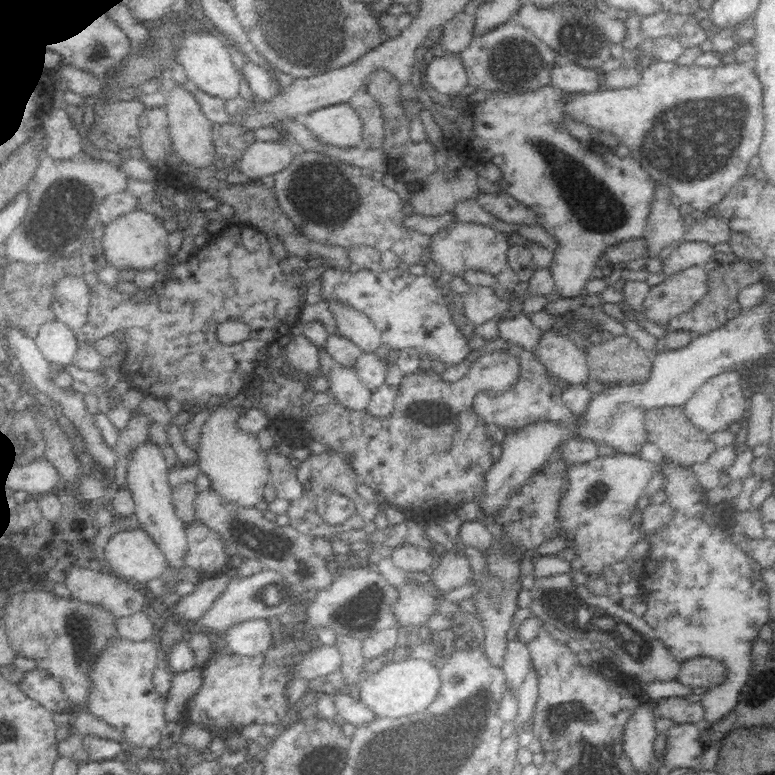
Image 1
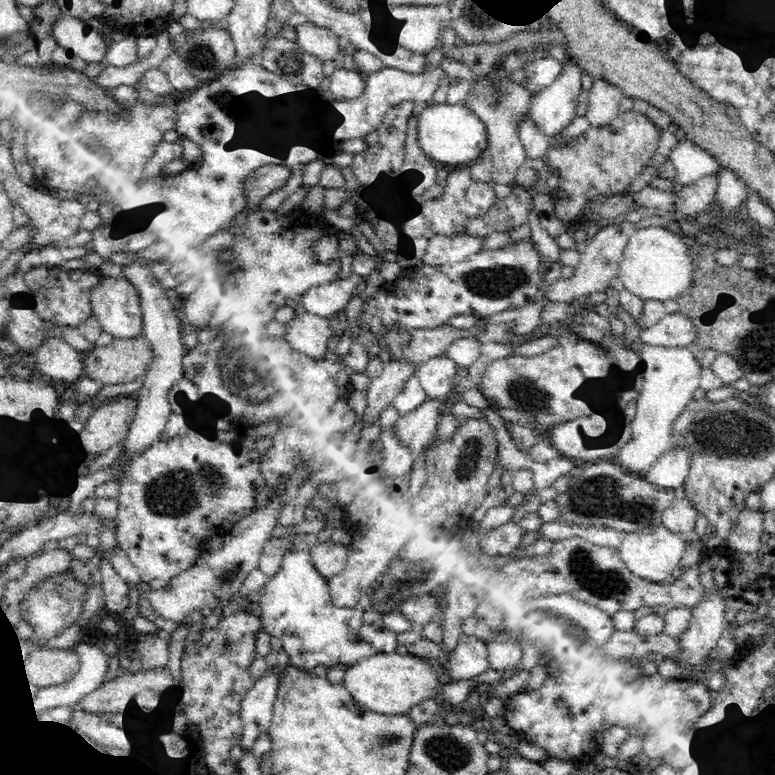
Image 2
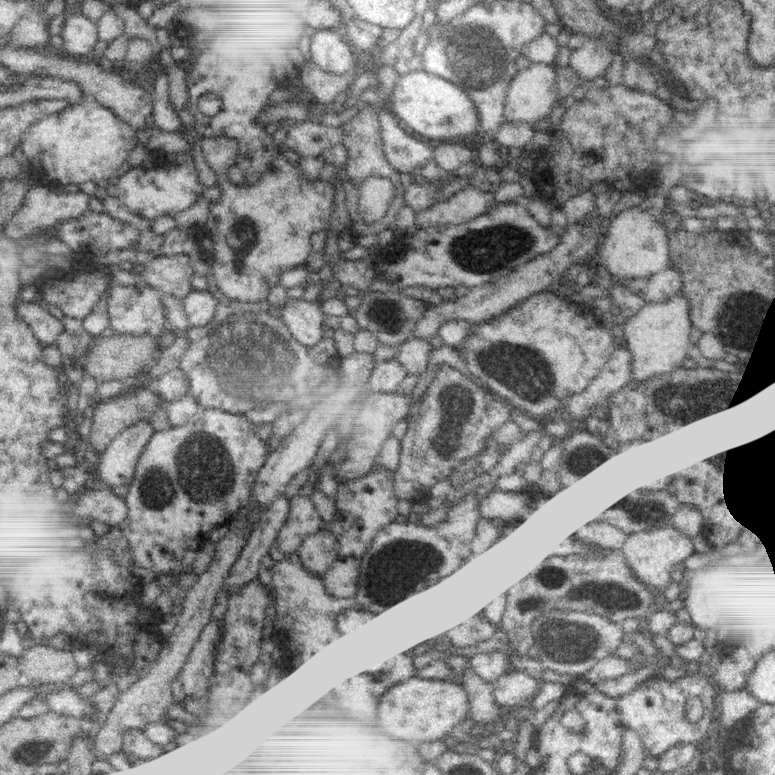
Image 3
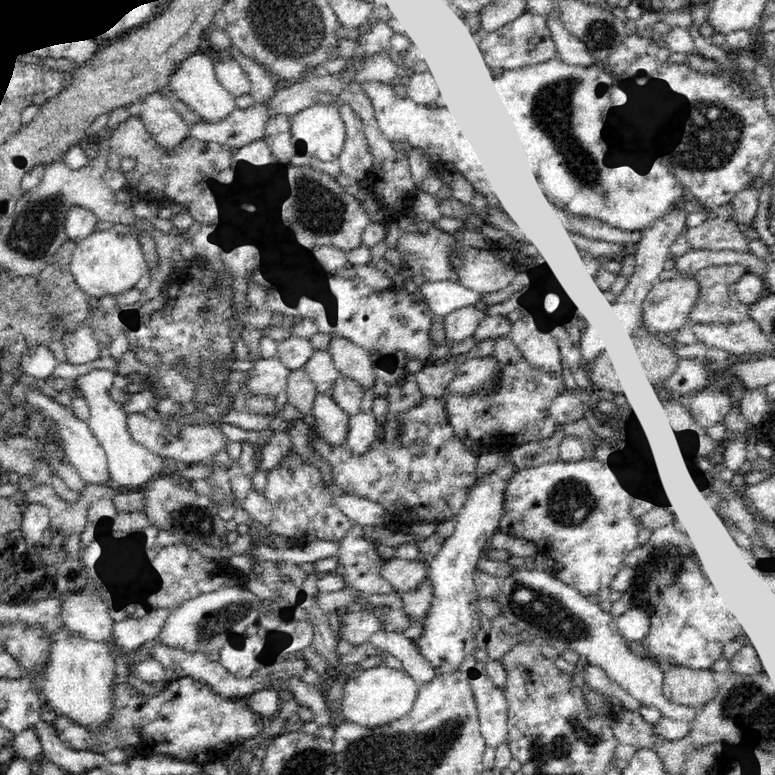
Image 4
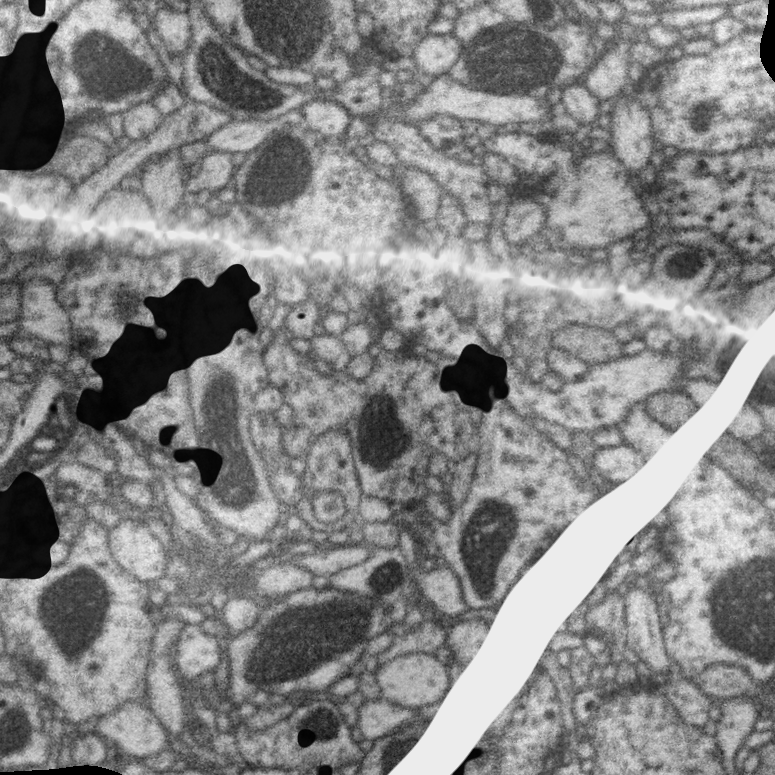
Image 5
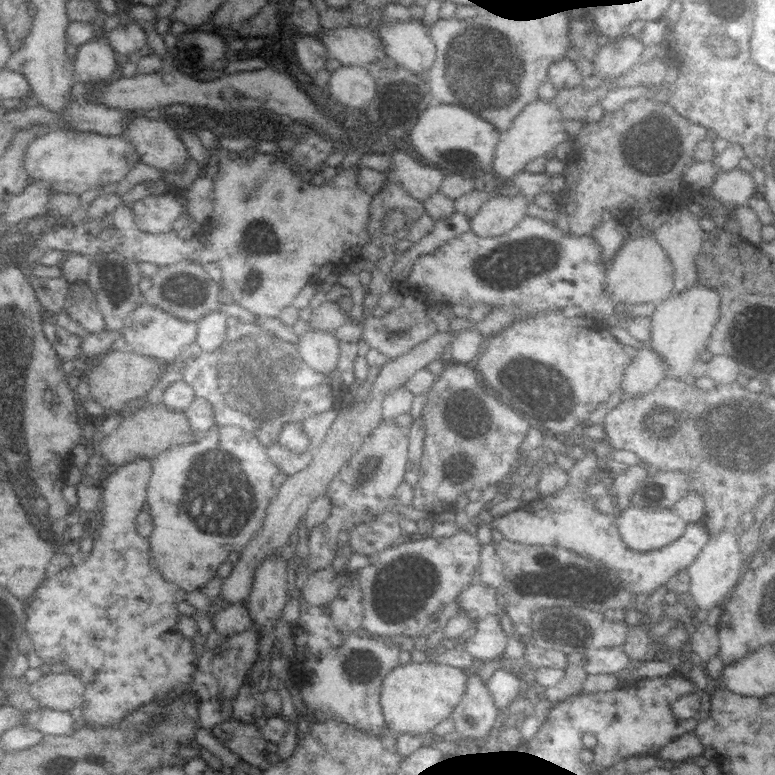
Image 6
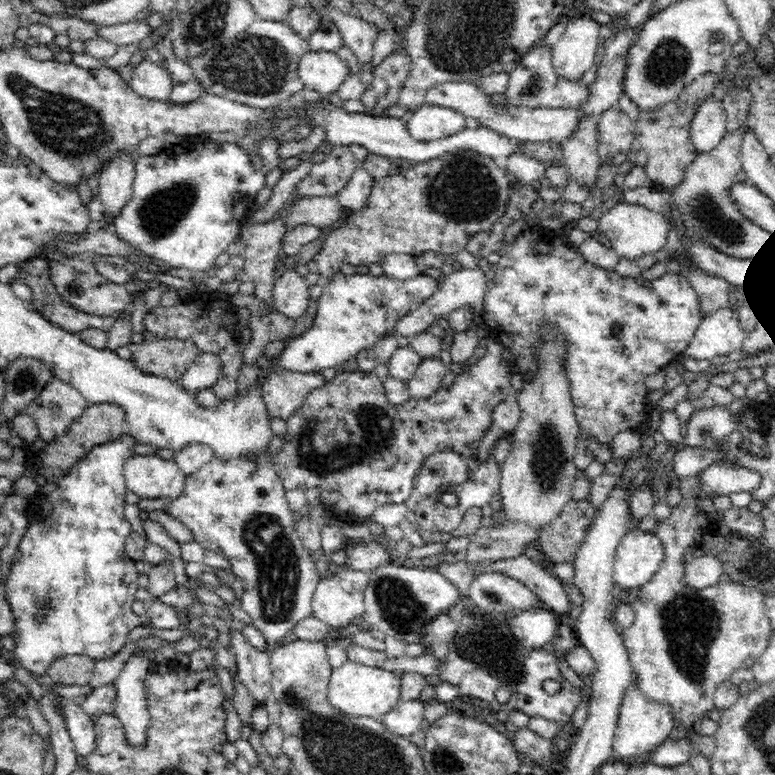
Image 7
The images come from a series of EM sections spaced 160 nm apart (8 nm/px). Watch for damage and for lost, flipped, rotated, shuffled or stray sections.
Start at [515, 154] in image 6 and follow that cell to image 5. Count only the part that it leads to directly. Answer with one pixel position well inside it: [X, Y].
[174, 26]

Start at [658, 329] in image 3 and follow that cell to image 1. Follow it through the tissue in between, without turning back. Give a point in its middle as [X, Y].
[147, 472]

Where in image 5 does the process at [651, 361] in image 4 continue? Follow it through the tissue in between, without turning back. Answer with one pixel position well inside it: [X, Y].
[595, 346]

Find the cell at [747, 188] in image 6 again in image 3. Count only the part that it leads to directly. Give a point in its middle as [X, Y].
[716, 179]

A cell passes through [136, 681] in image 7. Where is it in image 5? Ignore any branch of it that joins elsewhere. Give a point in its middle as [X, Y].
[645, 627]

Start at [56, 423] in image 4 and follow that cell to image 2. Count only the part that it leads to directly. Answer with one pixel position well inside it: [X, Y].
[670, 469]

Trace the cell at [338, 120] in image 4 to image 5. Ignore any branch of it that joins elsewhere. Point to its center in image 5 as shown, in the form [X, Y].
[330, 119]

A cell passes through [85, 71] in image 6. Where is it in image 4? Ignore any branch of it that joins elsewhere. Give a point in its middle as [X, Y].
[740, 7]

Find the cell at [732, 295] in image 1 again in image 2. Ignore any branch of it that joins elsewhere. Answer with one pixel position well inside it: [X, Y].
[64, 300]

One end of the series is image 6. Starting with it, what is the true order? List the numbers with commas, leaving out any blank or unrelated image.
6, 3, 2, 4, 1, 7, 5

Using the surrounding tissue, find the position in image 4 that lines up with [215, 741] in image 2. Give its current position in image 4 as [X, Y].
[532, 760]

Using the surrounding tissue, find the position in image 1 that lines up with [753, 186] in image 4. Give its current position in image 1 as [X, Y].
[742, 193]

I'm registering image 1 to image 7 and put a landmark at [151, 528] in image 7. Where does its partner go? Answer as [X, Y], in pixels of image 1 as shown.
[623, 528]

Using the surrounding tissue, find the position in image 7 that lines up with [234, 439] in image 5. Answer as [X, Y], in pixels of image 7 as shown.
[534, 448]

